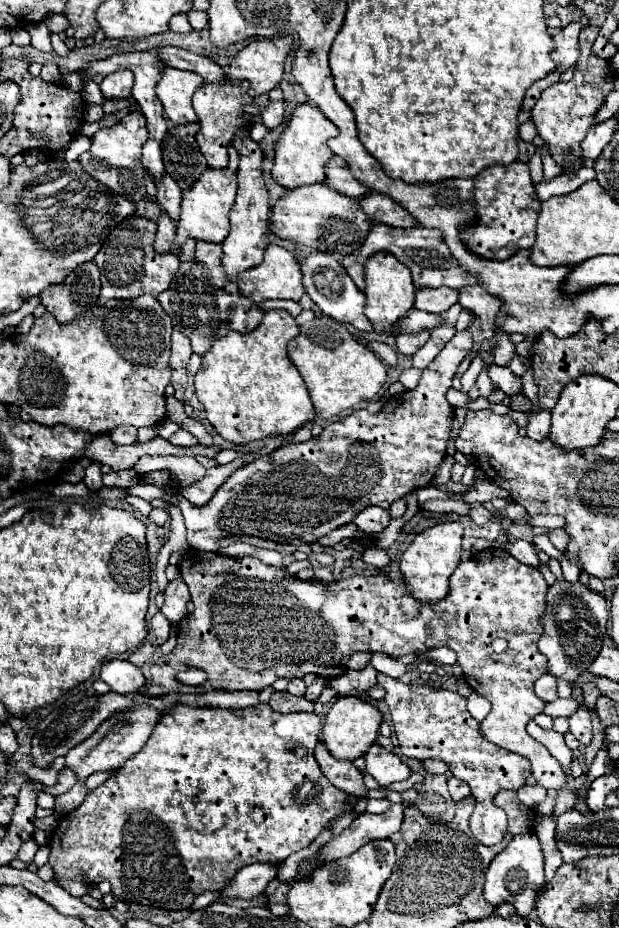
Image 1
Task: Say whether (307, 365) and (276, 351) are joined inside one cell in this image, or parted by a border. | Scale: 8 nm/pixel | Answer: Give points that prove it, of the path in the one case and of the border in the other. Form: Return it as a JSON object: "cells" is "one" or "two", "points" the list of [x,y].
{"cells":"two","points":[[299,327],[298,336],[290,340],[290,343],[287,345],[288,358],[296,366],[306,383],[310,398],[315,406],[315,417],[317,417]]}

